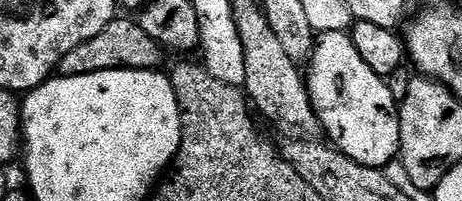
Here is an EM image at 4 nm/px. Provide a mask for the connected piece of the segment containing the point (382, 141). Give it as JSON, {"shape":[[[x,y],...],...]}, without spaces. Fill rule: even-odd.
{"shape":[[[350,32],[318,34],[315,50],[311,52],[311,59],[305,69],[307,90],[315,113],[320,118],[320,124],[331,135],[329,141],[334,148],[339,149],[349,159],[358,165],[383,169],[399,156],[399,140],[401,127],[399,126],[399,105],[396,102],[390,84],[384,78],[377,76],[361,59],[357,47],[353,47]]]}

